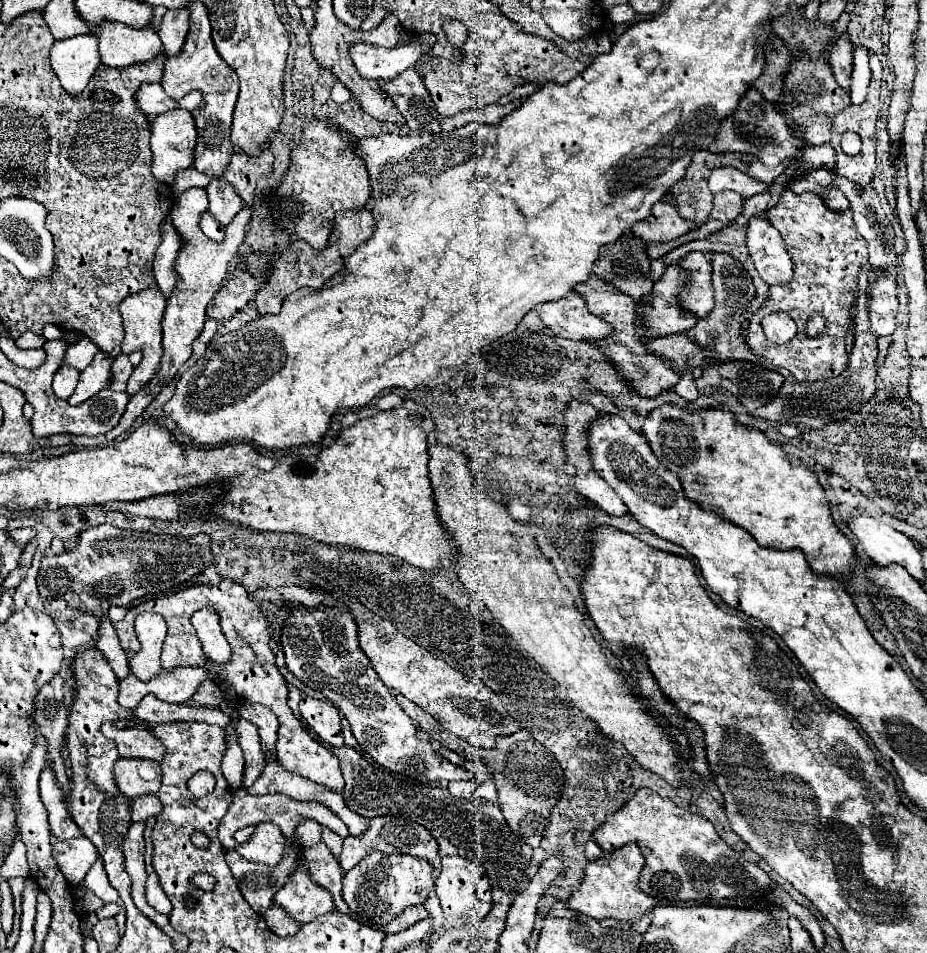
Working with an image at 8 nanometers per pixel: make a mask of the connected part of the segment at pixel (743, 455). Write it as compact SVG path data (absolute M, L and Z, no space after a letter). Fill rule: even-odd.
M665 403L645 417L643 437L647 439L659 463L679 475L685 495L691 501L699 503L701 509L715 511L727 521L747 529L759 545L773 549L797 547L805 553L815 573L831 575L837 579L847 577L851 567L857 563L851 541L835 527L831 519L829 503L817 481L817 475L799 457L791 459L781 445L771 443L763 431L741 425L733 411L723 407L695 409L691 405L679 407L673 403Z

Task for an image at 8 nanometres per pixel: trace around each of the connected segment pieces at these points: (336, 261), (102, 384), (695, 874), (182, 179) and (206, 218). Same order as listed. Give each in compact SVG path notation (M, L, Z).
M369 209L363 211L339 211L335 215L335 223L333 223L333 231L331 231L331 239L329 245L321 251L313 249L311 245L307 245L305 241L293 241L271 265L271 273L269 279L265 283L265 289L261 289L255 295L257 301L257 311L259 315L265 313L279 313L283 299L291 293L297 291L299 287L311 287L311 289L319 289L323 285L325 279L337 275L343 269L343 261L345 257L349 257L361 243L365 243L375 231L375 221Z
M99 349L97 355L93 357L93 361L89 363L89 367L80 372L77 387L68 399L69 404L77 406L101 389L109 389L111 363L113 363L113 357L109 357L109 353L101 353L101 349Z
M639 789L623 809L607 817L603 827L593 833L593 839L603 849L619 849L627 843L637 843L647 859L639 887L667 905L677 901L729 903L731 907L745 909L775 905L771 897L775 879L763 869L757 859L759 855L755 855L749 845L743 841L729 845L715 831L711 821L677 807L671 799L665 799L651 789Z
M189 167L189 169L183 169L181 173L177 173L177 179L173 179L173 183L171 183L171 191L173 191L173 195L181 195L189 187L207 187L209 181L211 181L211 177Z
M209 213L203 215L203 219L201 219L201 229L203 229L203 233L205 233L209 239L213 239L213 241L217 241L217 243L221 243L221 241L225 239L225 229L223 229Z

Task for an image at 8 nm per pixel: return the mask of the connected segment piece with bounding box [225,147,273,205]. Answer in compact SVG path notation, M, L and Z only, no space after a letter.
M265 147L265 151L259 157L249 157L243 151L239 151L237 155L231 157L231 165L225 171L225 179L237 187L239 197L249 205L259 191L257 179L261 175L269 175L271 169L273 169L273 155L269 147Z

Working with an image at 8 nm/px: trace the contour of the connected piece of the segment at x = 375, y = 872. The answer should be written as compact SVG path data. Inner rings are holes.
M373 851L365 855L351 871L343 877L343 899L355 917L369 925L387 925L397 913L405 907L421 905L427 895L433 891L433 867L423 859L409 855L385 855L381 851Z

